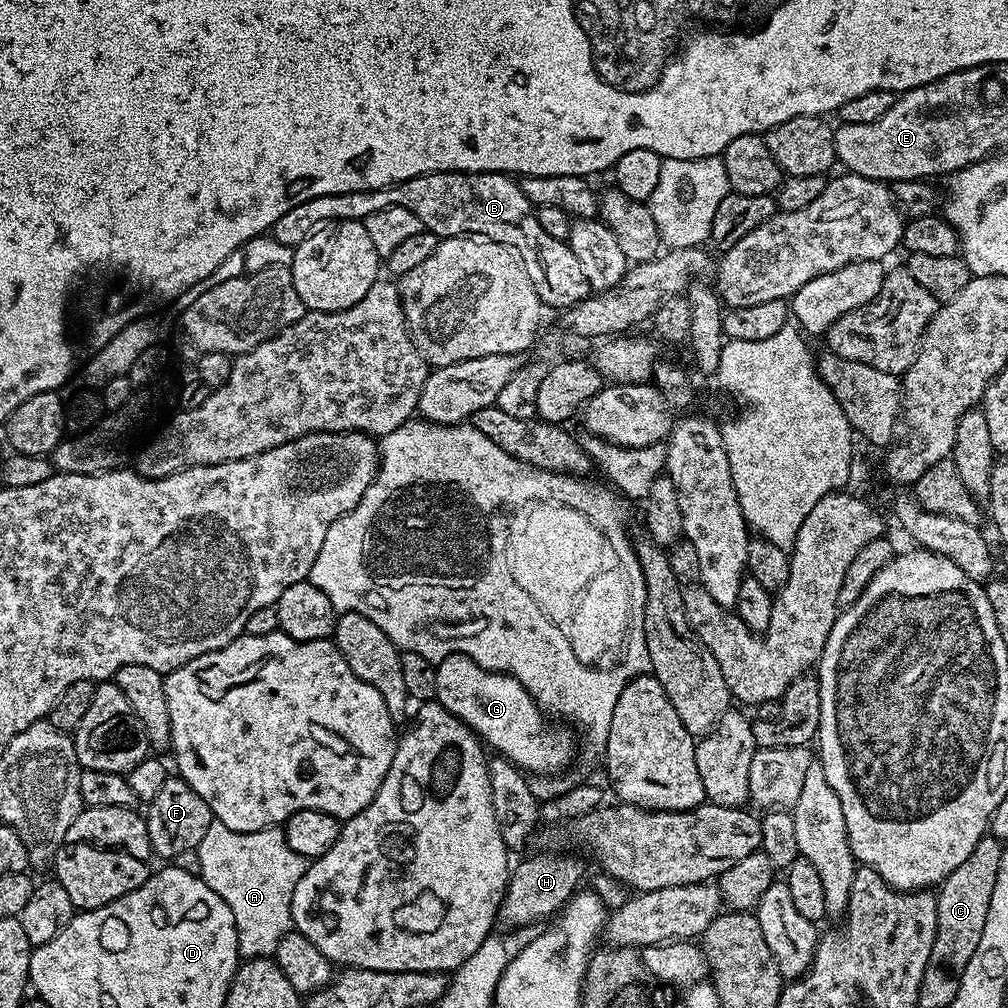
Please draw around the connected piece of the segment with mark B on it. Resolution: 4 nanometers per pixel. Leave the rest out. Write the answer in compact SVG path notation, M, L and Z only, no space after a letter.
M431 172L418 178L410 178L401 184L394 184L391 188L379 188L376 192L351 192L350 194L330 194L322 198L310 198L294 210L286 210L282 218L273 224L270 235L290 246L295 250L304 239L312 232L316 231L321 224L327 224L333 220L362 220L374 210L386 210L386 206L406 206L410 214L418 214L418 218L423 222L427 231L433 232L437 238L447 238L449 236L467 236L468 233L486 234L514 250L522 258L526 266L526 274L530 274L530 282L534 282L534 290L538 290L538 298L541 305L559 310L567 310L582 302L590 295L590 289L586 282L586 273L582 271L582 265L578 263L578 258L574 258L574 250L565 241L558 238L550 238L542 226L538 226L538 218L533 214L534 206L522 194L519 183L511 175L503 172Z

